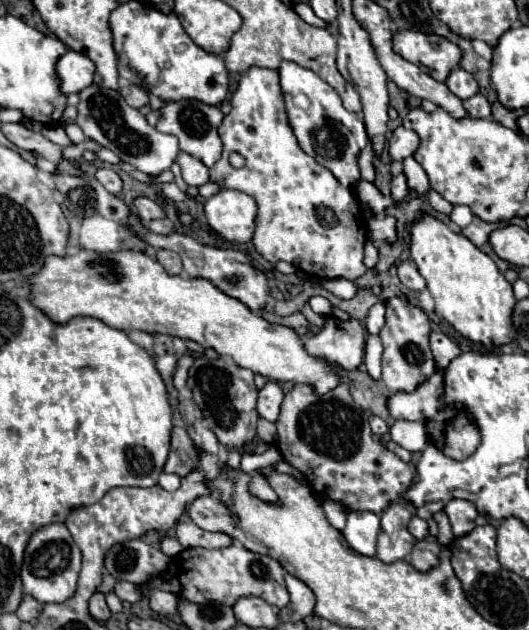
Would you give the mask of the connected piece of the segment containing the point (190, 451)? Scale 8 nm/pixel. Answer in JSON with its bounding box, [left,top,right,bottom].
[165,427,199,477]

